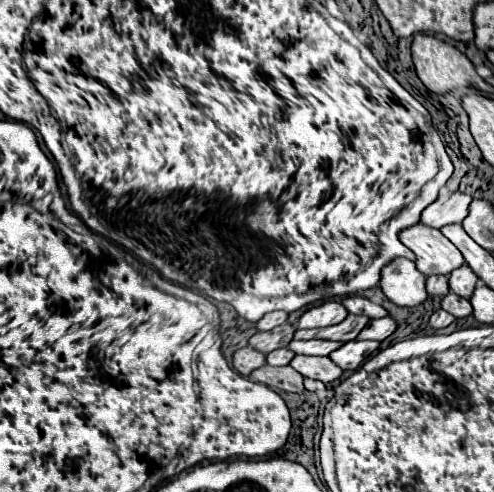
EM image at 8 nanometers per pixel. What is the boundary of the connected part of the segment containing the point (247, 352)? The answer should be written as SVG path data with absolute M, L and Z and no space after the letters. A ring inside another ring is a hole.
M242 347L234 353L234 369L240 373L240 375L250 375L254 369L262 367L266 363L266 355L252 349L252 347Z

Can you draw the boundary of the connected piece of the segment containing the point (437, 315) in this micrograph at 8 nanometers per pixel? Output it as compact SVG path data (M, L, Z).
M438 309L438 311L434 311L434 313L432 313L432 317L430 317L430 325L432 325L434 329L448 327L452 321L454 321L454 317L452 317L448 311L444 311L444 309Z

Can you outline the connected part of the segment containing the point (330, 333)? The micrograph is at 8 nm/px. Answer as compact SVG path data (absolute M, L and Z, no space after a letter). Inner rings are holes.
M348 315L342 323L322 327L322 329L298 329L294 339L332 339L332 341L352 341L368 325L364 315Z

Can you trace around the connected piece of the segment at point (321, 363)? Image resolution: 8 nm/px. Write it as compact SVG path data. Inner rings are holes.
M296 355L290 365L302 373L304 377L318 379L322 383L336 381L342 375L342 369L330 359L330 357L308 357L308 355Z

